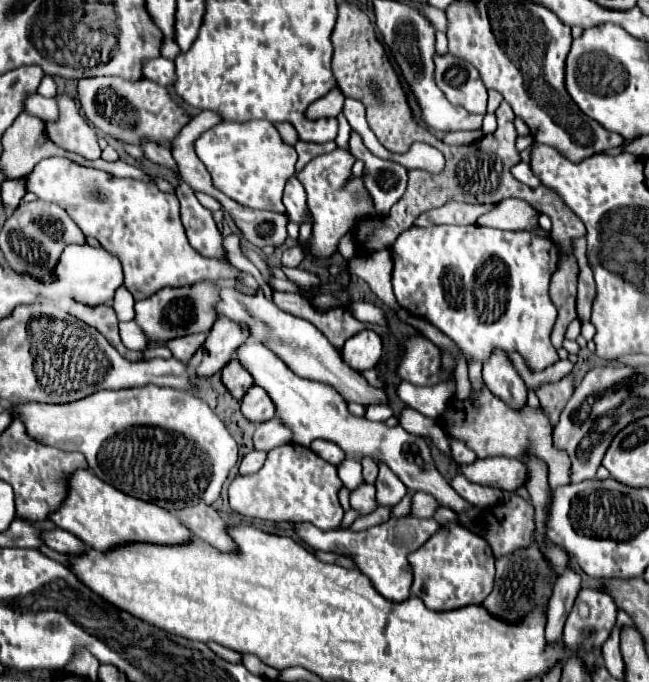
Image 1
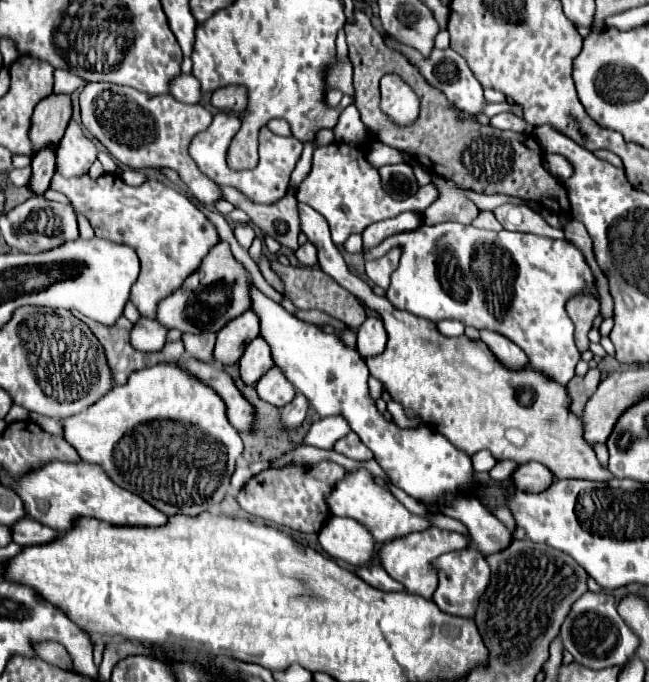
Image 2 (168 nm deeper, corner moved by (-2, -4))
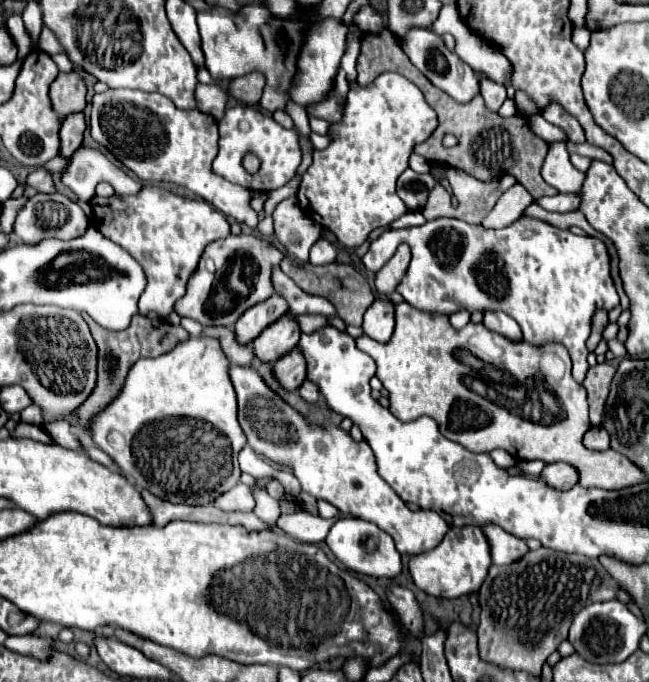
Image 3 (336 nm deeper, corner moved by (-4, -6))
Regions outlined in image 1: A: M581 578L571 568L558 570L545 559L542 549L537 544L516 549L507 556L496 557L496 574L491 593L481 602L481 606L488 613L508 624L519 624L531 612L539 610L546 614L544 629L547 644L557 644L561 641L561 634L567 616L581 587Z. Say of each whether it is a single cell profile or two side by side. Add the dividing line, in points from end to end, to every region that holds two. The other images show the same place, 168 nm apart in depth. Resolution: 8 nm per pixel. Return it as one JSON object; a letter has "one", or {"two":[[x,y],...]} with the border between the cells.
{"A":{"two":[[560,570],[552,592],[545,613]]}}

